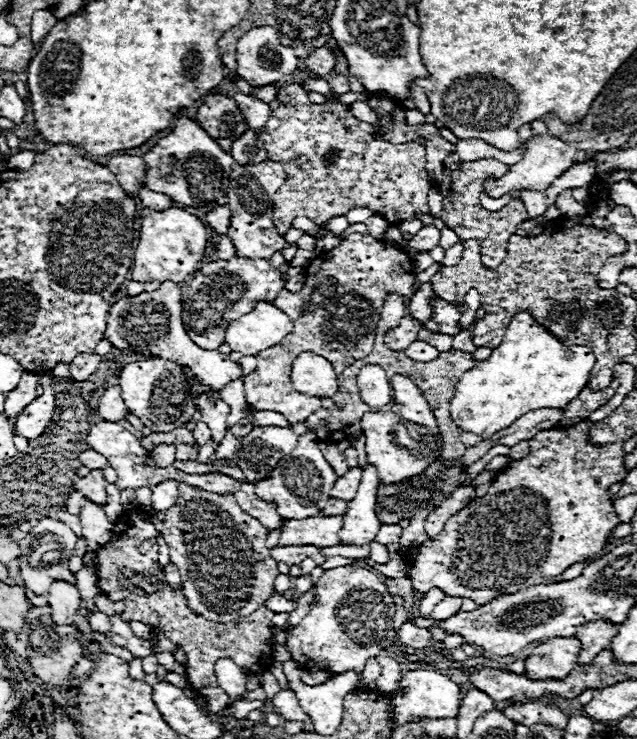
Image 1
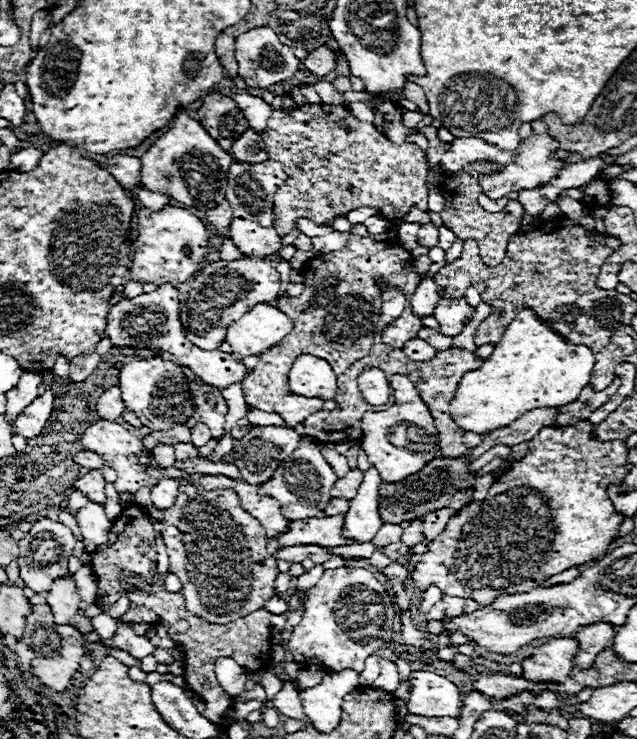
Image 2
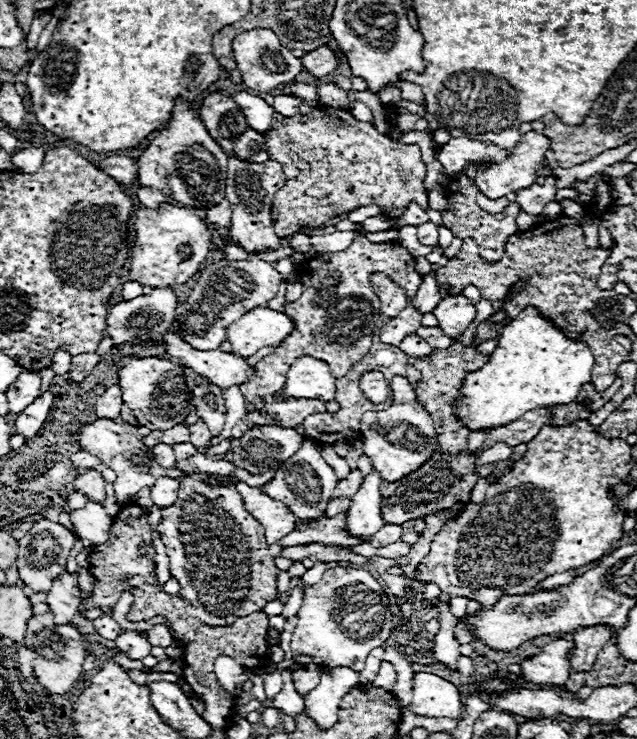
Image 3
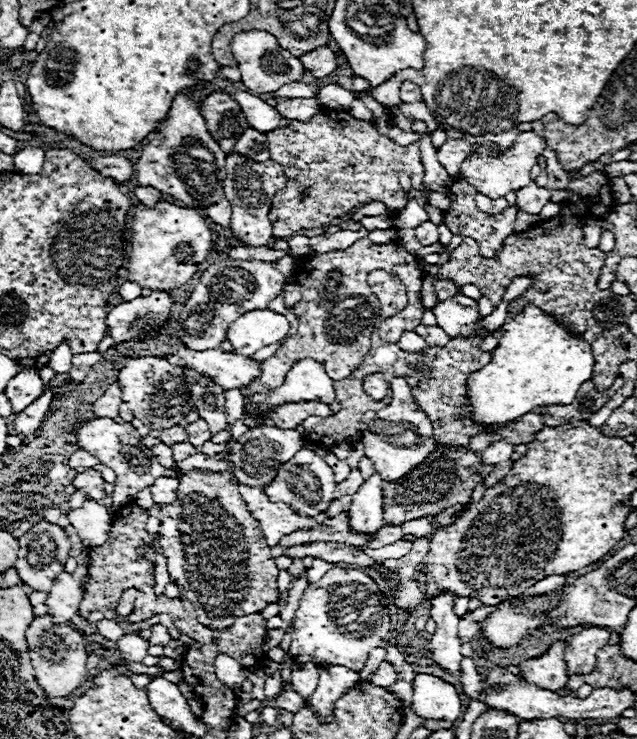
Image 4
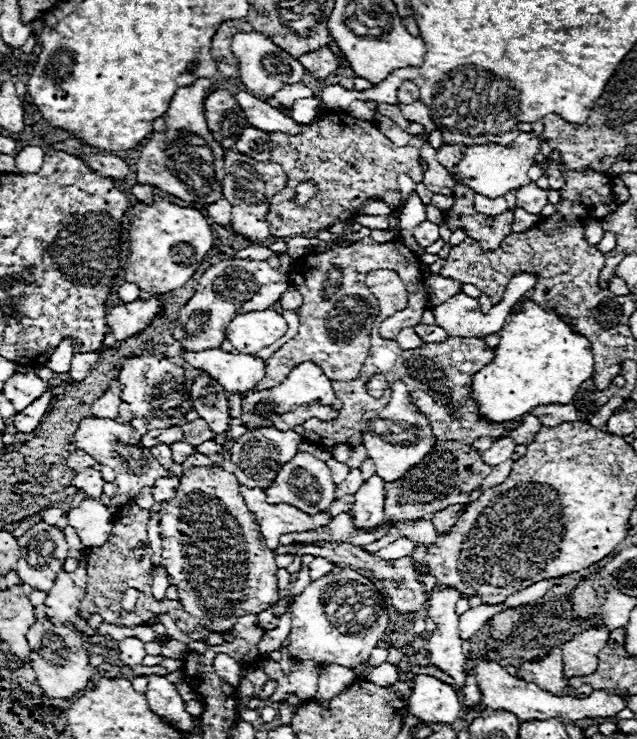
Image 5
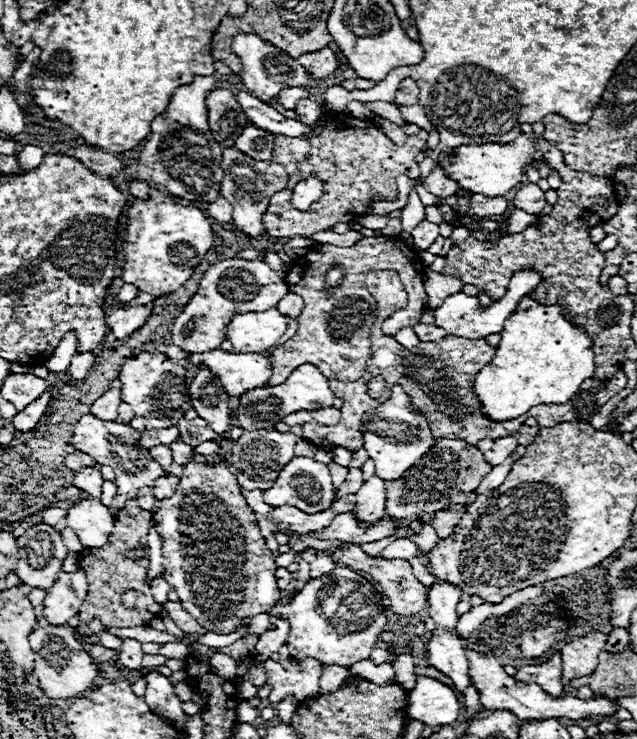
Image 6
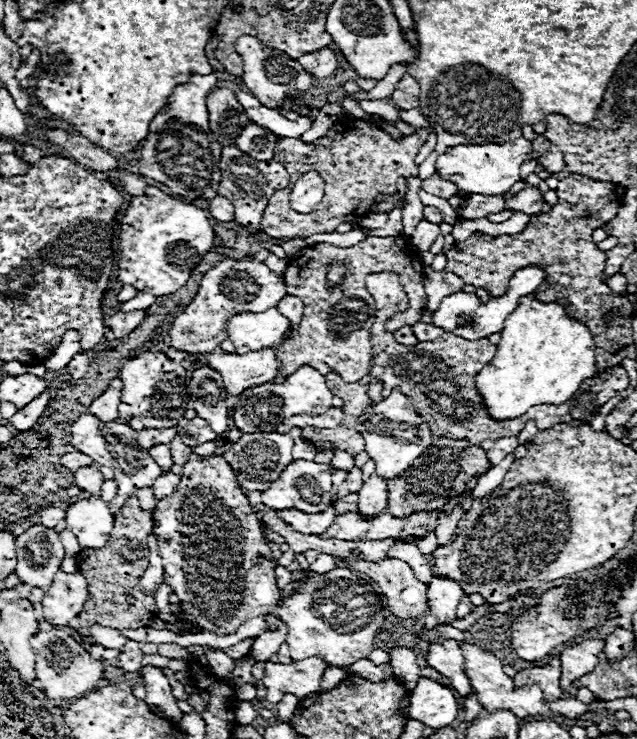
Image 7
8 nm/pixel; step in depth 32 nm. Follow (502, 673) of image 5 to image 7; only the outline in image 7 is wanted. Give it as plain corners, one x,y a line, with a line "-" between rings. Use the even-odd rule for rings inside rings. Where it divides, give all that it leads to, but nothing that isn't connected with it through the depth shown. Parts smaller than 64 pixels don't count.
460,642
460,650
462,650
464,662
466,662
464,672
470,678
472,688
476,692
476,698
478,698
478,702
482,704
482,708
486,712
512,710
512,714
516,714
518,718
522,718
522,716
538,716
538,714
564,714
568,718
576,718
576,716
580,716
584,712
590,712
590,710
606,712
606,702
604,700
594,700
592,706
586,706
586,704
578,702
576,698
566,698
566,700
556,700
552,704
544,704
540,688
520,688
520,690
516,690
514,680
502,672
502,662
492,652
486,652
486,650
482,650
482,648
474,646
474,644
468,644
468,642

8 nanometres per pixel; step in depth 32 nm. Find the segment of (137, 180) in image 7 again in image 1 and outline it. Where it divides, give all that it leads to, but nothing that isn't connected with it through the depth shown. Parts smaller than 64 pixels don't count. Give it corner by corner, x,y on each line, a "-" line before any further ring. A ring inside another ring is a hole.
142,188
142,190
138,192
138,198
140,198
142,204
144,204
146,208
150,208
150,210
166,210
166,208
172,206
172,200
170,200
168,196
164,196
164,194
160,194
160,192
146,190
146,188

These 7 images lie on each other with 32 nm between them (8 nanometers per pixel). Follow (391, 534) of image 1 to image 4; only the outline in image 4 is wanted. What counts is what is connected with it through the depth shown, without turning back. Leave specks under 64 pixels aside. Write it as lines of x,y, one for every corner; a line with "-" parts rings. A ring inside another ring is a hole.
388,524
388,526
380,528
380,532
378,532
376,538
368,544
368,548
378,550
378,548
382,548
382,546
386,546
386,544
392,544
392,542
400,540
400,538
402,538
402,528
400,528
400,526
392,526
392,524

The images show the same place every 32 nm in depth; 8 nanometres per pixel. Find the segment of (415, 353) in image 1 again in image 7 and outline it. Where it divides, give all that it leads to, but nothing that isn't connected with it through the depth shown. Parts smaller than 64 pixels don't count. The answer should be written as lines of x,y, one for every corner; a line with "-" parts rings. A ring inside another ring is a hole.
402,326
400,330
396,330
396,332
394,332
394,338
396,338
400,344
404,344
404,346
414,346
414,344
418,342
416,336
412,334
410,326

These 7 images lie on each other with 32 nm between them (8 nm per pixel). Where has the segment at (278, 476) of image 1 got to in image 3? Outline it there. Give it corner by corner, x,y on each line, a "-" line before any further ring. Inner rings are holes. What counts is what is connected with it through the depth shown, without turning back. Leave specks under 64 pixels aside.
304,440
300,450
288,460
280,464
280,470
276,470
276,476
272,482
264,484
264,494
268,494
274,500
284,502
298,518
318,518
324,514
328,502
332,500
332,490
336,486
334,470
324,462
320,452
316,450
316,444
312,440

